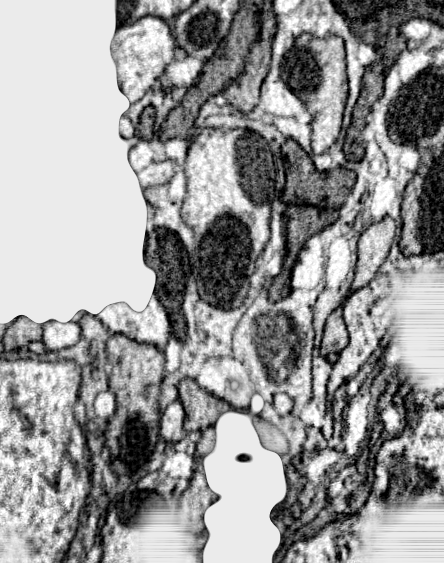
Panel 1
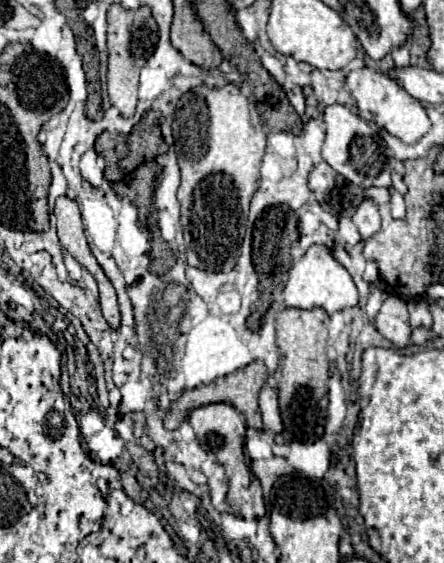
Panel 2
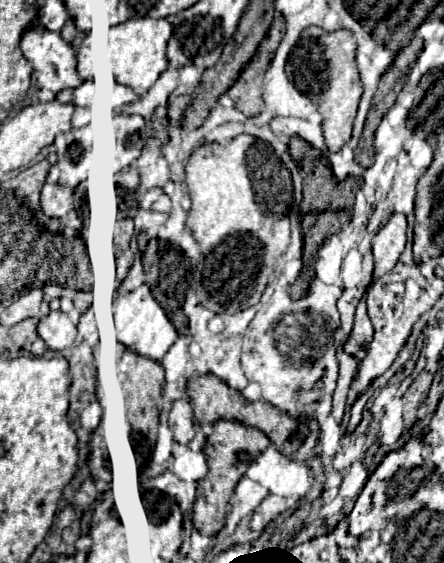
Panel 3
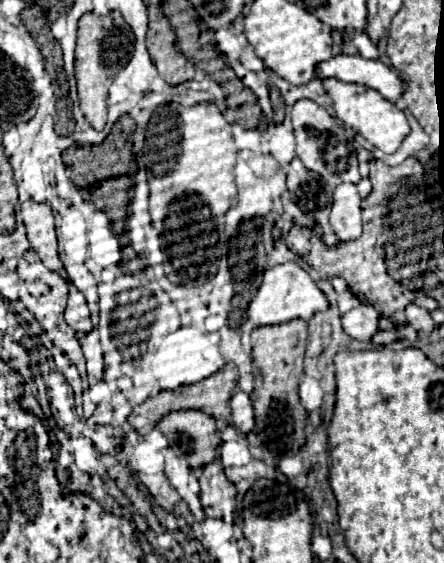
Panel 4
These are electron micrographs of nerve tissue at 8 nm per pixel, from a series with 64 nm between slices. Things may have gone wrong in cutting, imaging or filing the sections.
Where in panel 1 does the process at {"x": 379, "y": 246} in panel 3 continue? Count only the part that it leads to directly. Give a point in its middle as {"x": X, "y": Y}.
{"x": 373, "y": 247}

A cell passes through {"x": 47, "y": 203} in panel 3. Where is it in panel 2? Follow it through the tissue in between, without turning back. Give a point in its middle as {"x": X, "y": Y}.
{"x": 366, "y": 219}

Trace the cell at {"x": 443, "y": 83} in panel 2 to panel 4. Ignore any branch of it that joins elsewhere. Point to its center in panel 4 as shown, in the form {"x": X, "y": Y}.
{"x": 346, "y": 68}

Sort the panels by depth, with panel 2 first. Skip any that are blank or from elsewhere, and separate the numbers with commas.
2, 4, 1, 3

